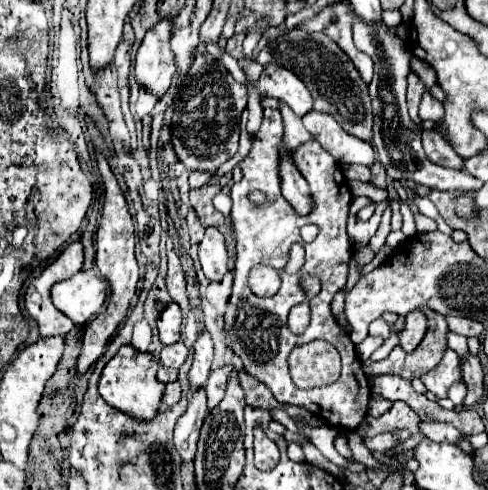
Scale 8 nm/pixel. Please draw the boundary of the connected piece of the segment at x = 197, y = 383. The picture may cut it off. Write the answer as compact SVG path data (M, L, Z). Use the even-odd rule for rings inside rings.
M203 333L197 337L195 345L195 355L193 355L193 365L189 371L189 383L193 389L203 387L209 377L209 367L213 359L213 339L209 333Z

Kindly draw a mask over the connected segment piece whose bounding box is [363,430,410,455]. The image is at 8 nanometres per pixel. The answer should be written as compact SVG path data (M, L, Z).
M396 430L393 433L379 433L377 437L373 437L370 441L365 437L363 441L371 451L377 451L381 455L387 455L389 449L395 449L395 445L399 445L401 441L405 441L409 436L410 433L407 430Z

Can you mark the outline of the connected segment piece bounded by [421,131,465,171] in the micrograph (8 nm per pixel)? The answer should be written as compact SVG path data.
M423 131L421 139L423 139L423 147L425 147L427 157L435 165L443 165L443 167L449 167L449 169L465 171L463 159L451 149L451 145L437 131Z

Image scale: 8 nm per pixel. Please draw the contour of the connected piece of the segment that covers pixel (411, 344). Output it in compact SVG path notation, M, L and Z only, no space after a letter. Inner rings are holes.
M419 310L408 313L406 315L405 327L399 333L403 351L411 353L415 349L415 345L419 345L417 341L423 339L423 335L425 335L425 317L423 317L423 314Z

